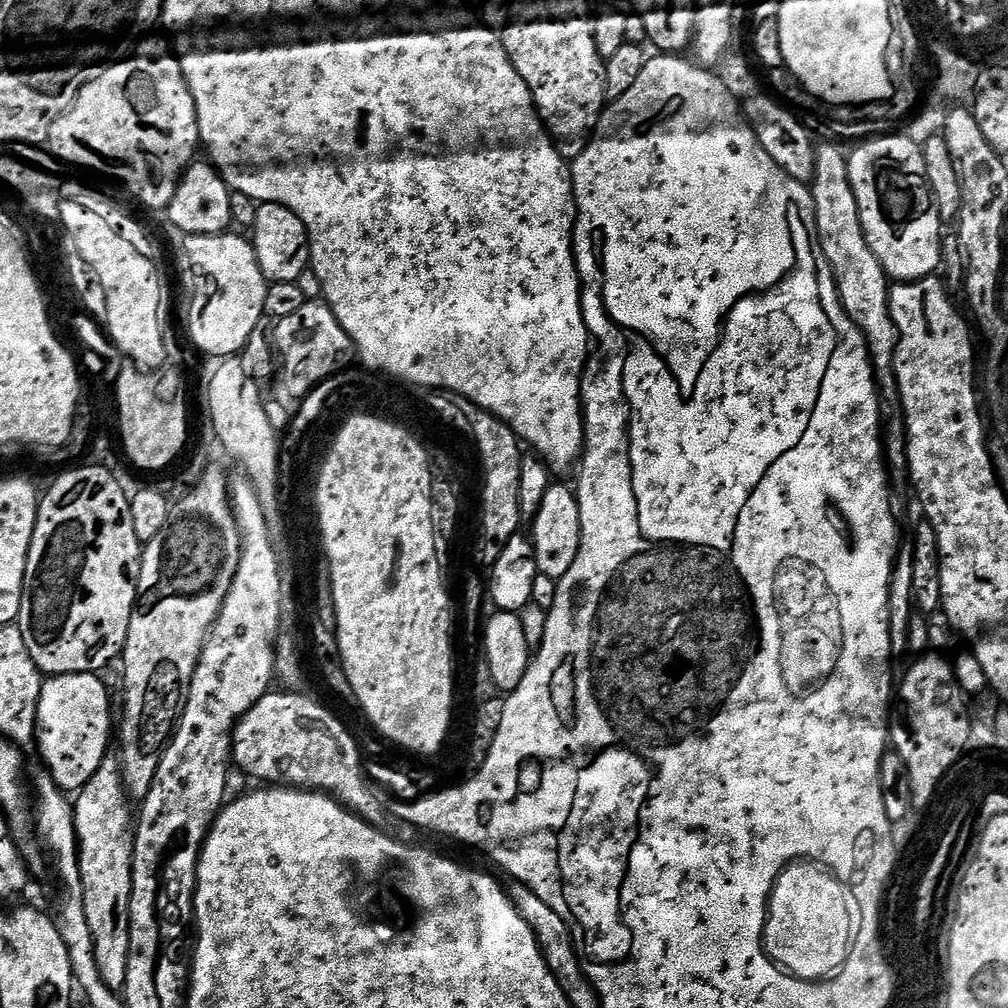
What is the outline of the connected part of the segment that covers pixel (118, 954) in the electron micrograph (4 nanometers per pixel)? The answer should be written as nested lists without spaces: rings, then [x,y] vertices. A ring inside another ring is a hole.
[[[115,755],[105,756],[94,778],[86,782],[74,800],[86,922],[90,922],[90,934],[94,938],[98,974],[102,974],[102,982],[106,982],[106,986],[110,986],[110,990],[115,993],[123,989],[130,962],[130,890],[134,839],[134,808],[131,808],[133,805],[124,786],[120,765]]]

